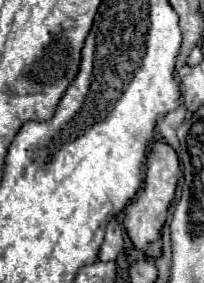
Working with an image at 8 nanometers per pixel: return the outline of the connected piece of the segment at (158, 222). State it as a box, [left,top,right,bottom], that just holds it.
[123,142,179,256]

